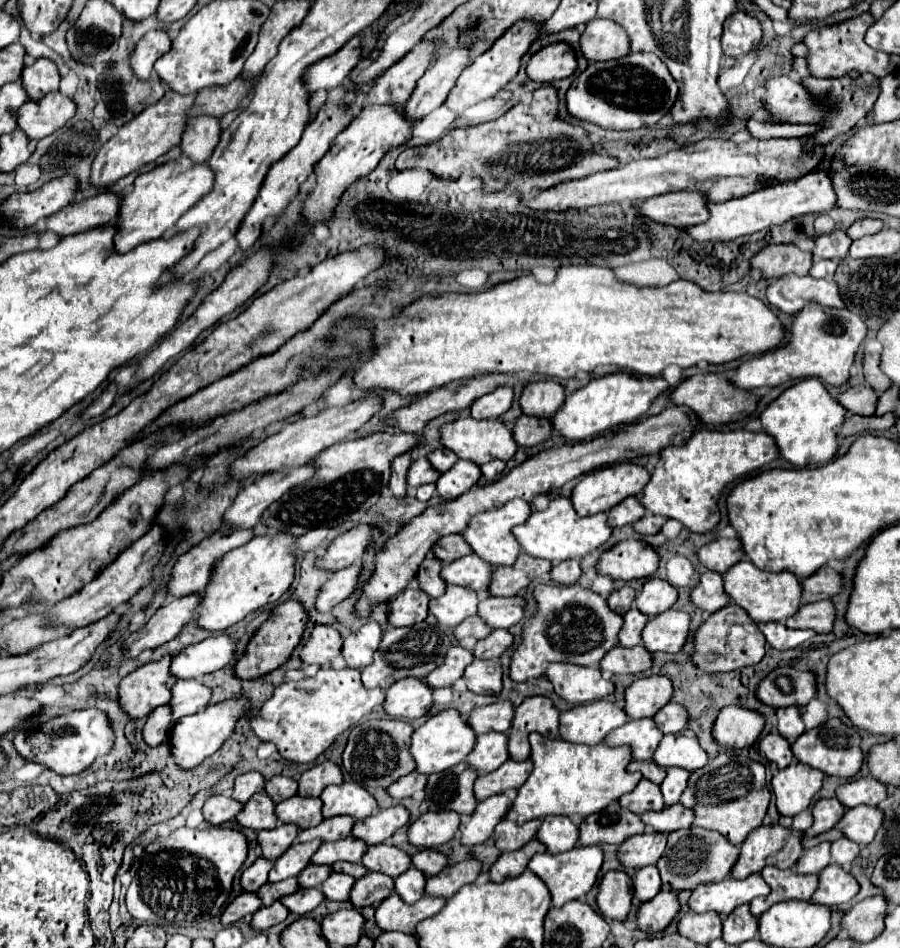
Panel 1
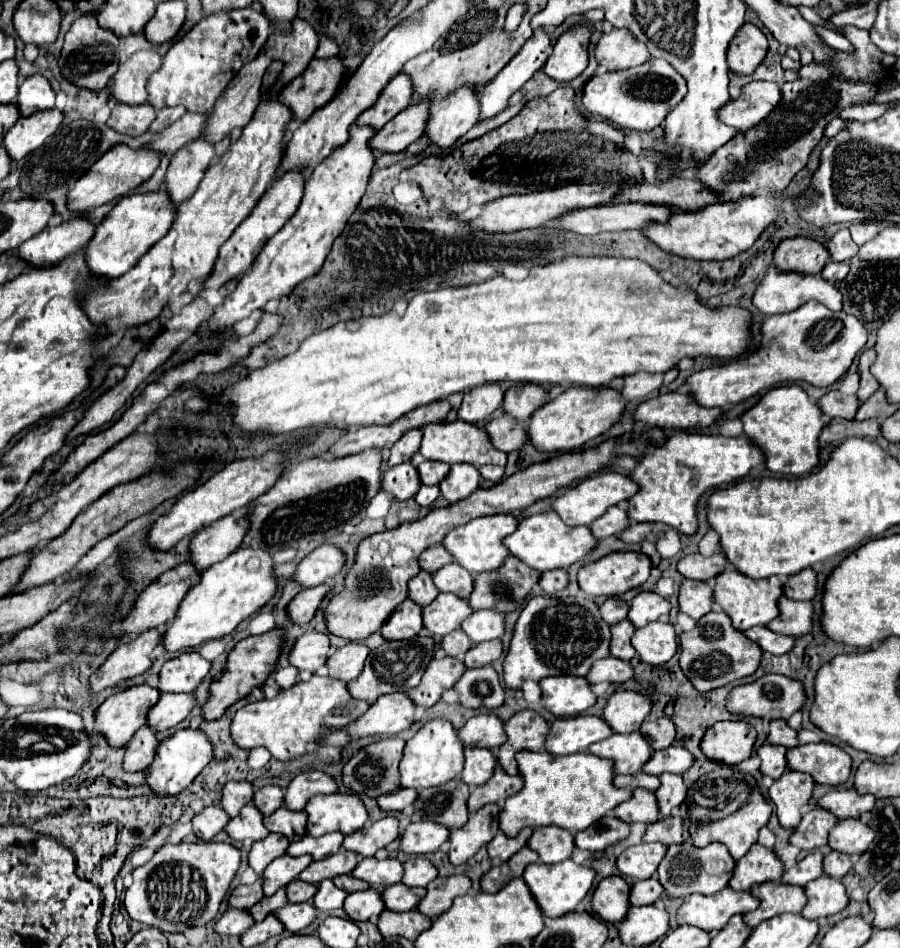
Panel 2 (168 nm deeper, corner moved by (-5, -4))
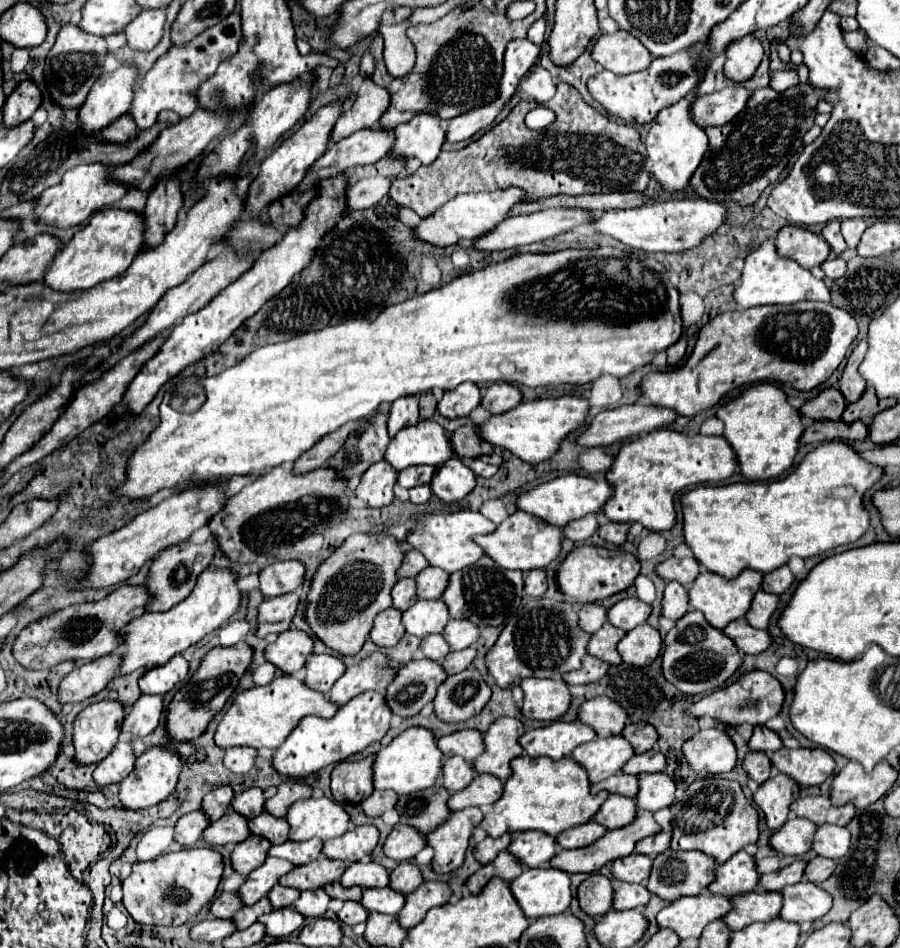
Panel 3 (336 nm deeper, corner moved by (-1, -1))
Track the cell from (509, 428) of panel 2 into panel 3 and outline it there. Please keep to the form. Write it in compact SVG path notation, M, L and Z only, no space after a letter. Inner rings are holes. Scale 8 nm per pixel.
M475 424L461 426L453 432L453 448L459 458L465 456L481 456L481 454L491 454L495 448L493 444L485 444L481 436L477 436Z

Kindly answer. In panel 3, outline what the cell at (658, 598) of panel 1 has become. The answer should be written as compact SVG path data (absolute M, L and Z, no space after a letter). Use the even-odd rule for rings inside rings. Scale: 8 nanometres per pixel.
M623 598L619 600L611 610L609 610L609 616L607 620L617 626L617 628L623 628L625 632L629 632L631 628L639 626L639 624L645 624L647 618L651 614L651 606L641 602L639 598Z

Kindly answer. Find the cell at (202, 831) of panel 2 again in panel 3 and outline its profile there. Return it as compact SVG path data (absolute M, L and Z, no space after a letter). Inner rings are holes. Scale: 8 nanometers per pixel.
M201 810L189 812L189 814L185 814L185 816L179 818L179 822L175 826L175 840L181 846L189 848L189 846L193 846L201 838L203 830L209 824L211 824L211 820L209 820L209 816L205 816L205 812L201 812Z

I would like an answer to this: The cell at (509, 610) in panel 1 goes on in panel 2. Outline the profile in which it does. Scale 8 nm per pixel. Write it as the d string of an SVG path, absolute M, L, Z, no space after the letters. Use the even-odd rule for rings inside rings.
M475 611L461 623L461 631L473 645L499 639L503 635L503 615L495 611Z

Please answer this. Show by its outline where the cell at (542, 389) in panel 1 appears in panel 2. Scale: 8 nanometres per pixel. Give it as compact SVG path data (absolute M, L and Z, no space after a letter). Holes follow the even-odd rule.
M513 385L503 395L503 411L517 421L529 419L529 415L547 401L547 391L539 385Z

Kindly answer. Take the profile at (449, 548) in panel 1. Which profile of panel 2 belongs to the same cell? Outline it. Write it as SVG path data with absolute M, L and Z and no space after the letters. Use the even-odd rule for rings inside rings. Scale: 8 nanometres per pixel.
M441 543L427 547L419 555L419 567L421 567L421 571L427 571L427 573L435 573L437 569L441 569L447 563L449 563L449 553L445 549L441 549Z

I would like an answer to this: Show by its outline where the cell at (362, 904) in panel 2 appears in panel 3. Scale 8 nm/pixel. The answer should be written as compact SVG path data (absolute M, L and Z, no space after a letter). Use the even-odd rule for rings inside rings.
M345 900L343 908L337 912L337 916L339 916L341 922L345 922L345 924L349 924L349 926L355 926L357 922L365 922L367 916L369 916L369 912L365 912L365 908L361 908L359 902L355 902L355 900Z

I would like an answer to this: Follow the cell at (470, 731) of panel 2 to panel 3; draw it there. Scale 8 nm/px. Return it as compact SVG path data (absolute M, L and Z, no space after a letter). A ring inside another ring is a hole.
M459 730L449 736L443 736L437 740L437 746L445 756L463 756L467 762L473 762L481 752L485 750L483 734L479 730Z

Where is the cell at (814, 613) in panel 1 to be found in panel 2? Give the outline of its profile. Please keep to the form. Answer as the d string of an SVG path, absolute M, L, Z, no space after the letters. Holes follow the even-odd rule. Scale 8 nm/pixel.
M781 597L777 601L777 607L779 607L779 615L767 625L773 633L799 637L811 631L813 609L809 601L791 601Z

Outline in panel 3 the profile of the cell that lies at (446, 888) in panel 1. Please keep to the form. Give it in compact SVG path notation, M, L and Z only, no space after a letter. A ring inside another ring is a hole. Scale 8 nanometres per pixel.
M441 880L423 882L421 888L417 888L417 892L411 892L407 896L407 902L397 918L403 928L413 928L425 918L427 910L435 906L443 906L445 902L449 902L451 896L453 896L453 890L447 882L441 882Z

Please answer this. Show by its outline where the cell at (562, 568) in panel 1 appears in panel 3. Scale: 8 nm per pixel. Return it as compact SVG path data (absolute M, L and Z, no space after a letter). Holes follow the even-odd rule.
M531 570L525 574L525 592L529 596L543 596L547 592L549 584L547 584L547 572L545 570Z

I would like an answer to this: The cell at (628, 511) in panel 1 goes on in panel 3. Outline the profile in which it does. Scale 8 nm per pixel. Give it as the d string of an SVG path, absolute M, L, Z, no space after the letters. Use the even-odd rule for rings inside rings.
M589 514L585 518L579 518L579 520L573 520L571 524L567 524L563 528L565 532L565 538L573 540L573 542L583 542L587 538L591 538L599 528L599 522L597 522L597 514Z

